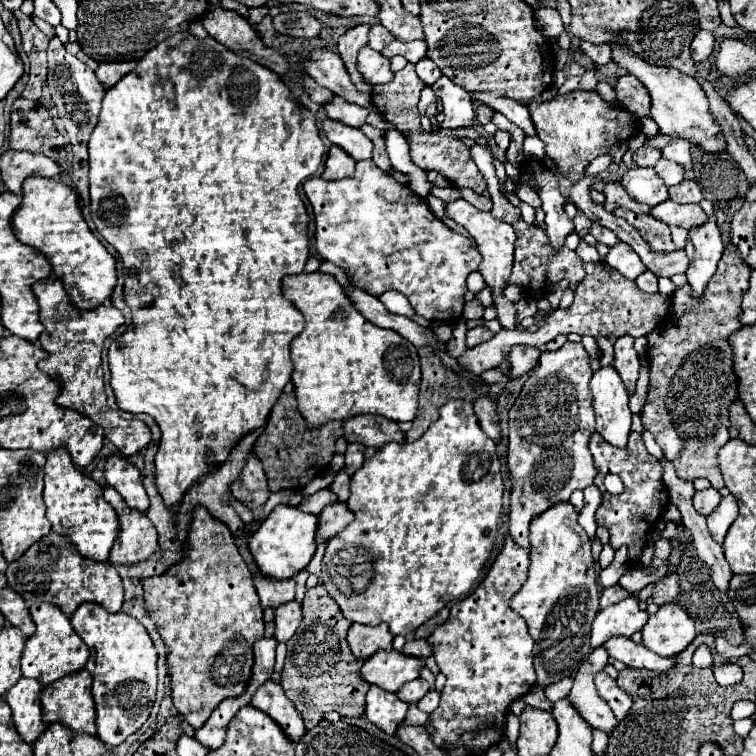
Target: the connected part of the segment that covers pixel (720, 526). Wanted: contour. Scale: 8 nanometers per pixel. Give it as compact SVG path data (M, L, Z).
M727 495L721 499L721 503L715 507L715 511L707 517L709 533L717 543L723 543L723 537L725 537L727 529L731 527L731 523L737 519L737 515L739 515L737 499L733 499L733 495Z

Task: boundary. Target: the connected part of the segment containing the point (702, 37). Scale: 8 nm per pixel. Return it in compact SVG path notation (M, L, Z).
M699 31L691 43L691 57L695 63L699 61L705 61L711 51L713 51L713 43L715 43L715 37L711 31Z

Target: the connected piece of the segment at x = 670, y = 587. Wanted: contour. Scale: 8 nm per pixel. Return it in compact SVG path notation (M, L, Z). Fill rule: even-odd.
M667 573L655 583L655 593L653 593L653 603L655 605L665 605L673 603L679 595L679 577L677 573Z

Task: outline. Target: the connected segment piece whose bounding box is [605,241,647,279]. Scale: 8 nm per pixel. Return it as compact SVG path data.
M621 241L609 249L609 255L605 257L605 261L627 279L637 279L641 273L647 271L639 255L627 243L621 243Z

